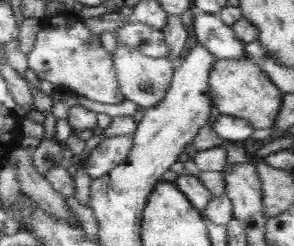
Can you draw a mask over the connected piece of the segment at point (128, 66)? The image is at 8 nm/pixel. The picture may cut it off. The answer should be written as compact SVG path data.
M119 43L114 60L126 99L139 104L147 110L157 106L159 103L163 103L165 98L170 94L175 79L176 68L168 58L155 59L139 50L125 47Z

